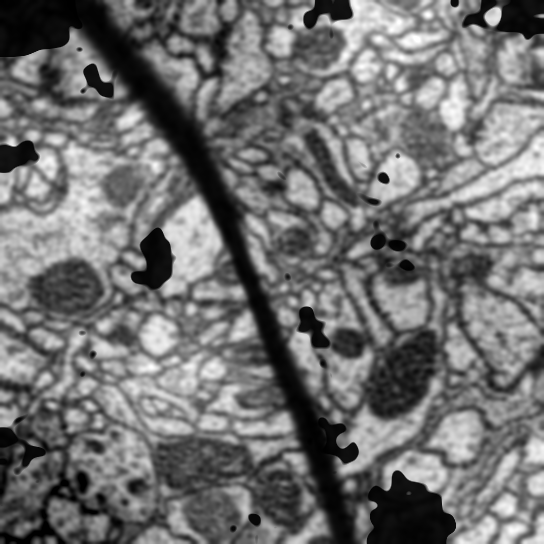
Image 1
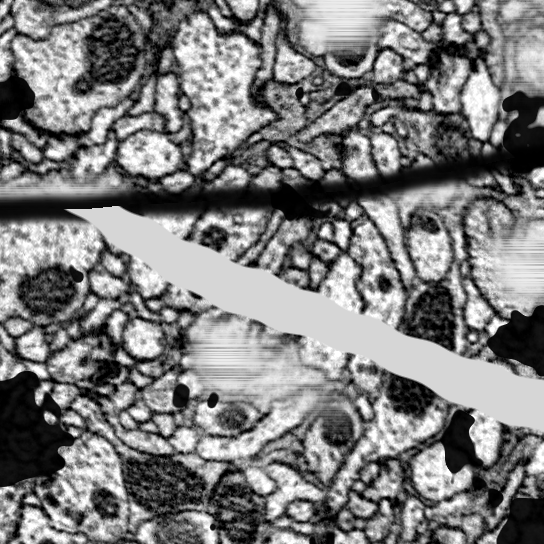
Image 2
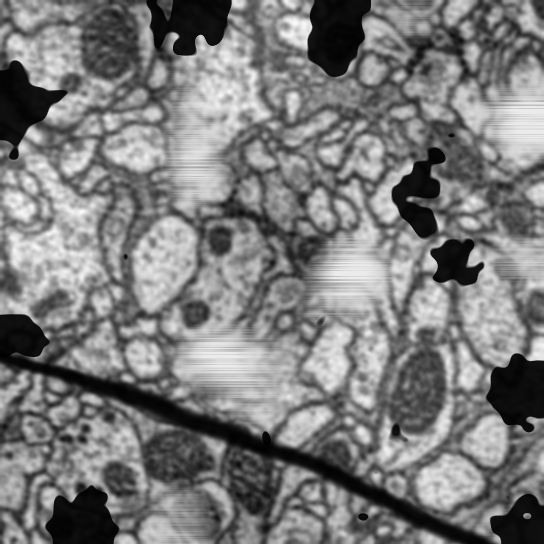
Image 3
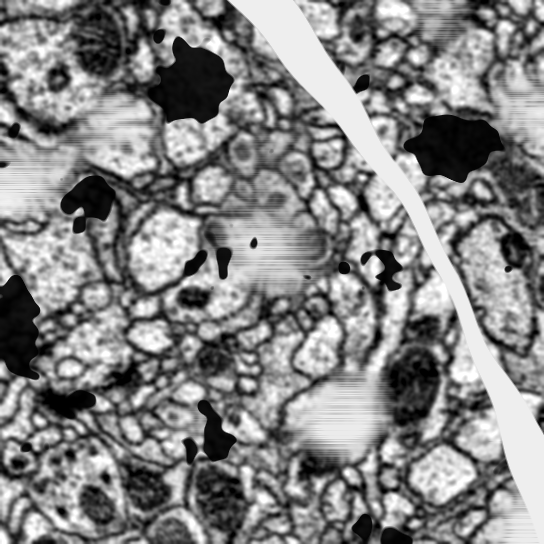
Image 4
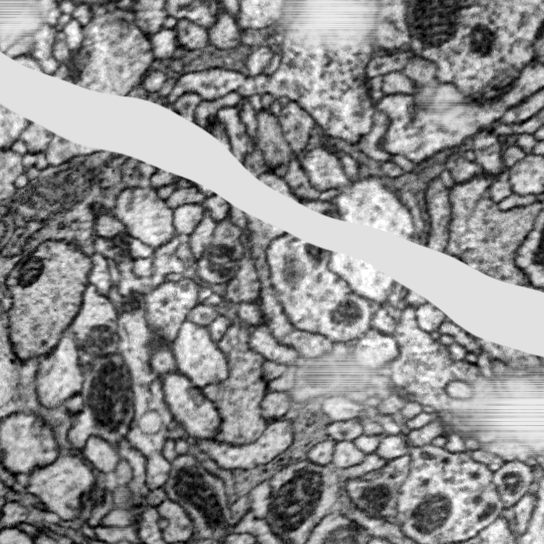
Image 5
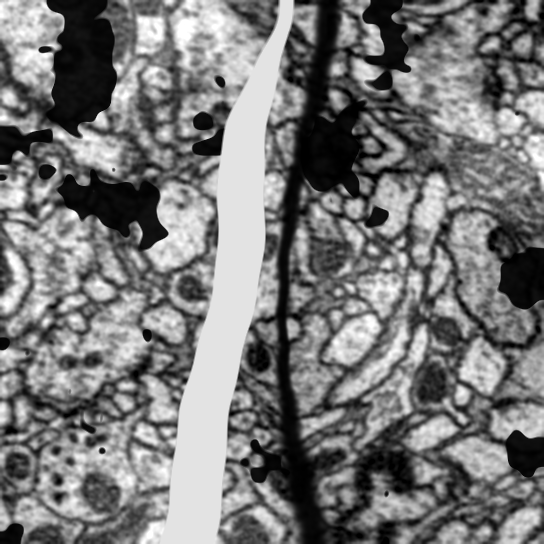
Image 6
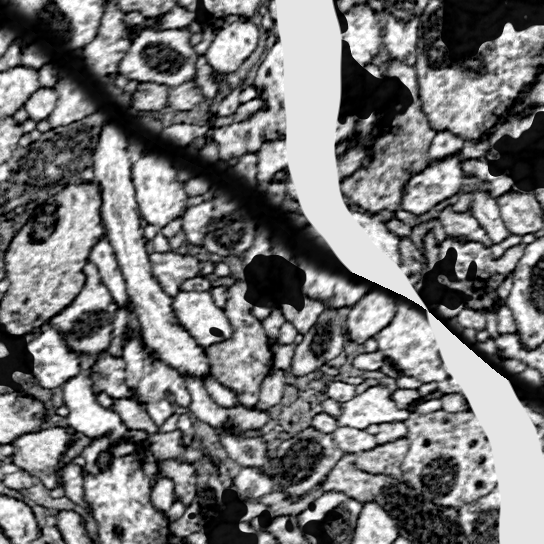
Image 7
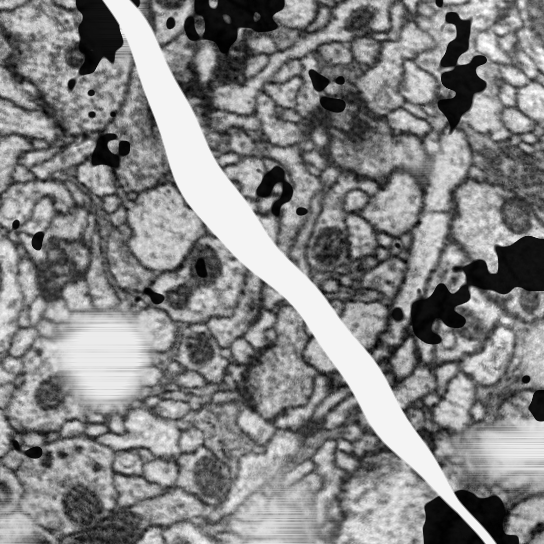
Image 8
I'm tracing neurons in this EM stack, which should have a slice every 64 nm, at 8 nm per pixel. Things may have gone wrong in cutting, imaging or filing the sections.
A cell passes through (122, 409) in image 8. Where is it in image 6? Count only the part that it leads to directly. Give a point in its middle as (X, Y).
(128, 403)

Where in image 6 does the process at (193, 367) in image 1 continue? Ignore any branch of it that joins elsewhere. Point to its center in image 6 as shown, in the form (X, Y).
(243, 422)

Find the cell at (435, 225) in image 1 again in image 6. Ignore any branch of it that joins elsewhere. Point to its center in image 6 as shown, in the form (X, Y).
(443, 265)

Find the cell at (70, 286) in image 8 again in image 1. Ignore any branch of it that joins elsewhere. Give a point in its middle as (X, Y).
(122, 278)

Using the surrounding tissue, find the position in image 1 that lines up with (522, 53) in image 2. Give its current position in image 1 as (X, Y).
(503, 65)

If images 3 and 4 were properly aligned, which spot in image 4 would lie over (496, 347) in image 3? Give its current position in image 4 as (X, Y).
(508, 328)

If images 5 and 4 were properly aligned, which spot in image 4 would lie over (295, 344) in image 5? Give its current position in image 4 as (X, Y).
(234, 331)

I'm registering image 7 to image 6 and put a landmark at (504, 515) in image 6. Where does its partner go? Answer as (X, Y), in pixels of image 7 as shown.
(31, 507)

